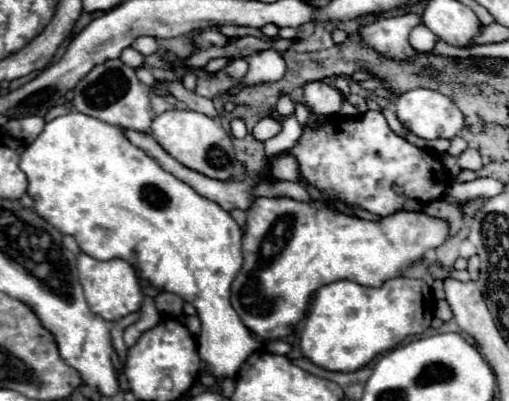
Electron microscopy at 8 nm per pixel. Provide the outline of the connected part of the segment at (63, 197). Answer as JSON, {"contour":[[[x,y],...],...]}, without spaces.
{"contour":[[[69,111],[67,115],[61,115],[53,121],[49,121],[45,125],[45,129],[39,133],[39,137],[35,141],[31,141],[29,145],[25,145],[23,153],[21,153],[21,159],[19,159],[19,169],[27,175],[27,195],[31,195],[33,199],[33,211],[39,213],[43,219],[47,219],[47,223],[51,223],[59,233],[63,235],[71,235],[79,249],[95,259],[113,259],[113,257],[119,257],[119,259],[125,259],[129,261],[141,279],[149,281],[155,289],[159,291],[169,291],[169,293],[175,293],[179,295],[181,299],[189,301],[195,309],[197,309],[197,317],[201,321],[201,335],[197,337],[197,343],[199,343],[199,355],[201,355],[201,361],[207,365],[207,373],[213,375],[215,379],[235,379],[241,365],[245,363],[245,359],[257,351],[261,347],[261,343],[257,343],[257,339],[251,335],[251,331],[243,325],[243,321],[239,319],[239,315],[235,315],[235,309],[231,307],[229,303],[229,287],[235,279],[235,275],[239,273],[239,267],[241,267],[241,229],[239,225],[235,223],[235,219],[225,211],[221,209],[215,201],[211,199],[205,199],[201,197],[197,191],[193,191],[185,181],[177,179],[175,175],[167,173],[165,169],[161,169],[143,149],[135,147],[129,143],[129,139],[123,135],[123,131],[115,125],[109,125],[109,123],[103,123],[95,117],[89,117],[89,115],[83,115],[79,111]]]}

